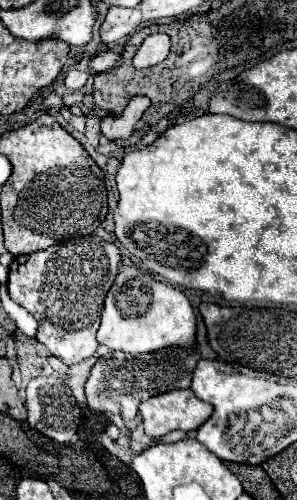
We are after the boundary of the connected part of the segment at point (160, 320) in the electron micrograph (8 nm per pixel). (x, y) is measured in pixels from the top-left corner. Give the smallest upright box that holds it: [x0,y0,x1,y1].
[97,266,195,356]

